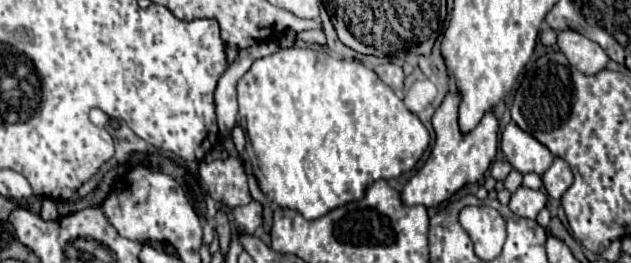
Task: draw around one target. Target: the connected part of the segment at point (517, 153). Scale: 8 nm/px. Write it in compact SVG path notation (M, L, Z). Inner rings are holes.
M509 122L501 134L501 152L521 174L535 172L541 176L553 162L553 154L547 146L537 142L531 134L525 134L515 122Z

